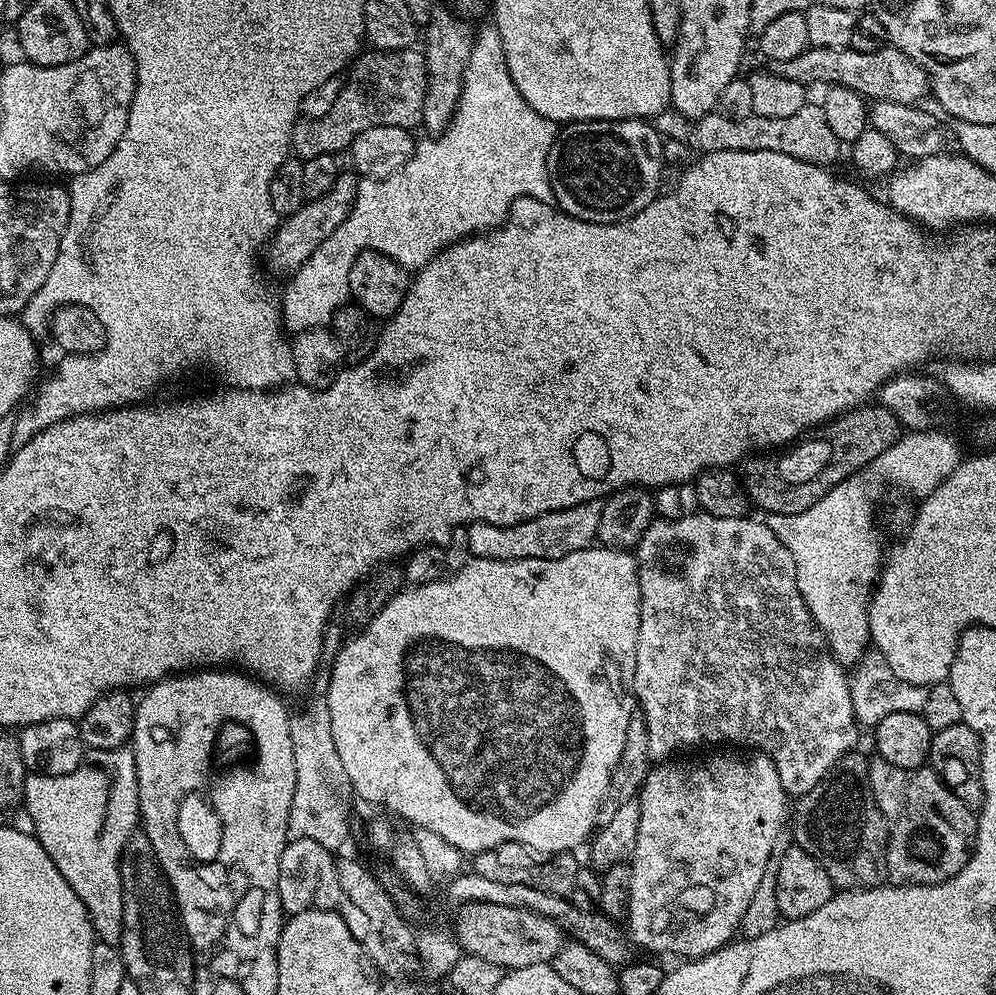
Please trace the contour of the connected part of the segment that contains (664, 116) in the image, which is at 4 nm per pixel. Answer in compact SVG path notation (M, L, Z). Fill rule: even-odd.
M806 102L802 110L797 110L790 114L790 118L762 118L753 114L750 118L726 118L719 112L713 110L707 116L701 116L699 120L689 120L681 112L675 110L665 110L659 112L654 117L654 127L663 138L678 138L679 140L690 141L693 149L700 148L701 153L721 152L722 150L734 150L735 152L761 152L770 150L778 154L790 154L790 158L798 158L802 162L810 162L819 166L832 166L832 163L840 156L842 145L838 138L834 138L834 133L830 131L830 125L826 123L826 114L822 114L819 103Z

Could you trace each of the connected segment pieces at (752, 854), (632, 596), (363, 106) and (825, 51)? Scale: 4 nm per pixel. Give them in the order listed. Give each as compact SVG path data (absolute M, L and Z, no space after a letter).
M763 754L748 755L752 756L746 757L745 760L740 756L708 756L705 760L676 758L671 762L660 762L649 767L648 776L640 788L638 797L640 801L638 838L634 846L634 854L630 858L632 877L626 909L626 919L628 918L626 932L637 949L645 948L648 952L669 952L672 956L680 956L676 958L695 958L723 948L737 935L743 914L763 878L766 864L774 857L776 839L779 838L783 828L785 831L786 821L790 816L790 797L782 786L782 778L778 778L778 770L772 759Z
M593 546L583 548L574 554L566 554L557 560L546 558L522 558L521 560L478 560L469 559L462 570L449 580L435 580L429 584L408 586L393 596L392 600L373 620L362 628L356 636L332 663L332 677L329 682L329 712L331 729L334 736L334 746L337 747L338 757L342 760L343 769L352 783L353 793L361 796L368 804L385 804L396 816L409 820L412 824L420 824L423 831L433 832L446 842L450 842L462 854L475 854L477 852L490 852L499 849L499 844L525 844L536 852L555 854L557 852L570 852L579 849L579 844L593 835L600 818L600 803L608 789L612 771L618 766L622 754L622 742L626 742L626 726L630 726L634 715L634 674L636 673L636 647L638 646L638 630L640 629L640 571L638 560L631 551L618 548L605 548Z
M368 50L351 65L347 76L348 85L336 96L336 108L325 116L324 113L317 115L315 120L301 119L295 125L290 148L301 161L322 154L340 154L343 148L344 151L351 149L354 138L358 138L362 130L370 130L370 126L402 126L412 130L423 121L428 89L423 51Z
M810 46L802 54L782 62L778 66L778 72L779 75L790 78L790 82L798 82L805 86L841 84L872 102L885 100L915 105L930 92L928 74L922 70L922 66L918 66L906 54L891 46L881 46L877 52L863 52L850 46L846 48Z

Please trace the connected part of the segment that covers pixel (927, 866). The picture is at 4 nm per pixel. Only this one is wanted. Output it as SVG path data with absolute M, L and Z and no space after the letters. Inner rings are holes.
M930 766L915 769L909 775L908 789L906 790L906 806L902 810L900 817L891 825L888 834L888 853L886 854L886 862L888 863L886 869L886 876L893 885L899 886L901 884L940 884L943 880L948 880L954 874L958 874L958 870L962 870L962 866L968 861L972 850L972 845L976 839L976 821L978 819L977 813L968 805L962 803L952 791L947 788L945 784L940 781L940 776Z

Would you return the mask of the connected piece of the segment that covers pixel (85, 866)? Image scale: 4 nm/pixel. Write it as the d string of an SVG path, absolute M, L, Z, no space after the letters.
M131 747L115 748L109 752L89 751L85 755L84 762L78 766L78 770L74 770L70 774L62 774L61 776L29 774L26 778L26 790L24 791L22 808L23 811L28 811L28 816L32 819L33 829L31 828L31 831L34 833L36 841L44 847L46 854L50 854L54 866L58 866L62 878L66 878L66 882L72 887L74 894L78 894L78 898L82 898L82 906L86 906L88 917L92 919L92 930L95 939L102 943L119 945L122 938L122 874L120 873L120 855L124 853L124 848L128 845L129 840L132 839L138 825L141 823L140 807L138 806L138 774L136 773L136 763L134 762L134 754Z

